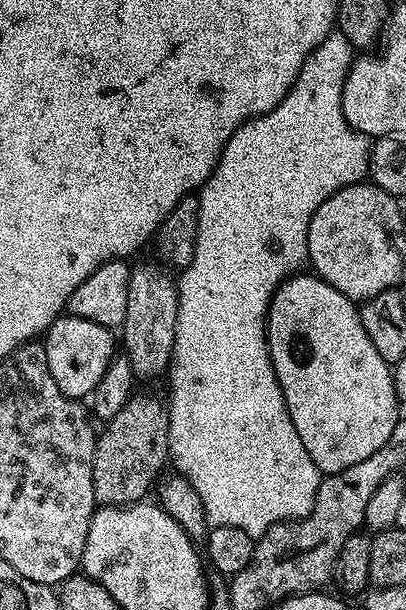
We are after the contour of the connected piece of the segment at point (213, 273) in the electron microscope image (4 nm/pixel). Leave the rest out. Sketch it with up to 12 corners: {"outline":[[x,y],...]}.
{"outline":[[354,48],[312,49],[198,191],[168,452],[212,526],[314,508],[268,305],[365,181]]}

